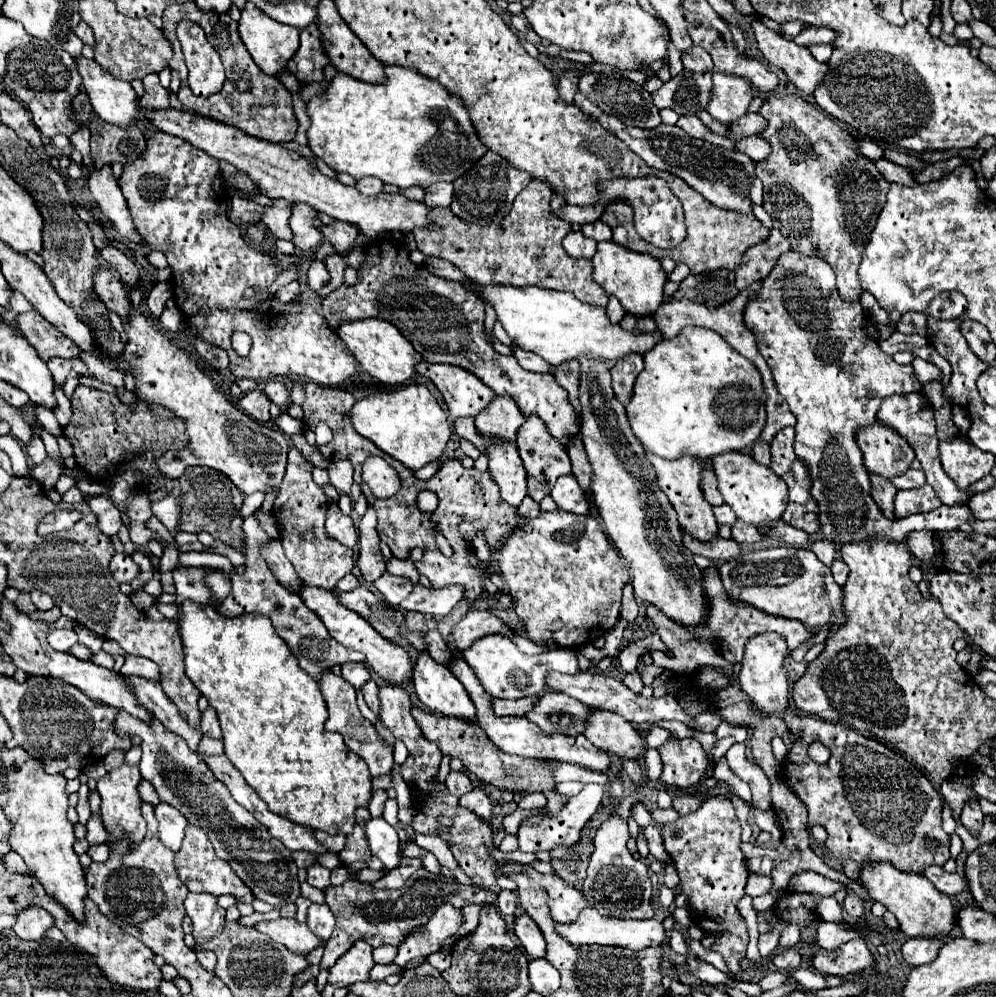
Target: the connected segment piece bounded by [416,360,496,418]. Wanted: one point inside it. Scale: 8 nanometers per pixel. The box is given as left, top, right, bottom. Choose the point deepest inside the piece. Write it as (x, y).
(465, 395)

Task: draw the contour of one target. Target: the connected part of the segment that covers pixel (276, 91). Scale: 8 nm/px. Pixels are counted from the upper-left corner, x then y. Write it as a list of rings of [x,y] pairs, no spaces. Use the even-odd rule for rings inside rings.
[[[172,2],[164,14],[164,36],[170,40],[174,56],[170,58],[170,66],[176,68],[180,72],[182,78],[182,86],[178,90],[178,100],[182,102],[184,108],[194,110],[202,116],[210,116],[216,118],[218,122],[230,124],[254,138],[264,138],[268,142],[290,142],[296,134],[298,122],[292,110],[292,94],[286,90],[286,86],[276,78],[276,76],[268,76],[264,74],[252,60],[252,56],[248,54],[246,46],[242,44],[240,36],[238,36],[238,24],[228,16],[228,14],[218,14],[218,12],[202,12],[194,2]],[[176,20],[192,20],[196,24],[200,24],[206,32],[208,42],[214,46],[216,52],[220,52],[224,70],[226,70],[226,82],[224,88],[218,94],[212,94],[208,98],[204,96],[194,96],[192,90],[188,88],[186,82],[186,64],[184,64],[184,56],[182,56],[182,48],[180,42],[174,34],[174,24]]]

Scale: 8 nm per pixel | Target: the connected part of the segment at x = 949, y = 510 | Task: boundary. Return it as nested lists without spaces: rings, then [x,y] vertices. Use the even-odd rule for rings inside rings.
[[[788,252],[780,256],[778,264],[764,278],[764,286],[758,298],[744,308],[744,322],[754,332],[760,354],[766,358],[778,392],[786,398],[790,412],[798,418],[794,452],[800,462],[806,464],[812,480],[812,498],[820,512],[820,534],[824,540],[832,540],[836,546],[844,546],[860,540],[888,538],[894,544],[904,542],[912,530],[958,530],[962,522],[970,518],[968,506],[940,506],[926,514],[912,514],[900,520],[888,520],[870,496],[870,472],[862,462],[862,452],[856,442],[856,432],[874,424],[876,412],[884,396],[920,392],[922,384],[916,380],[912,366],[900,366],[894,358],[880,350],[878,342],[868,334],[868,318],[858,300],[844,302],[836,290],[834,270],[820,258]]]

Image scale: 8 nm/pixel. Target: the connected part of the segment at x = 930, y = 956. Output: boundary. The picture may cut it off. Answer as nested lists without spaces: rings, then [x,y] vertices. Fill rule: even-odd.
[[[910,938],[902,946],[902,956],[910,966],[922,966],[936,960],[942,944],[944,942],[936,938]]]

